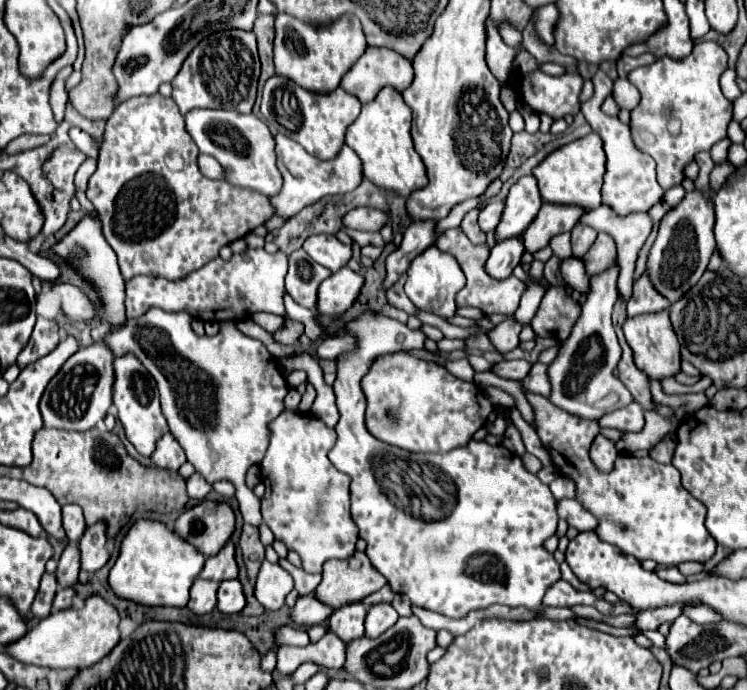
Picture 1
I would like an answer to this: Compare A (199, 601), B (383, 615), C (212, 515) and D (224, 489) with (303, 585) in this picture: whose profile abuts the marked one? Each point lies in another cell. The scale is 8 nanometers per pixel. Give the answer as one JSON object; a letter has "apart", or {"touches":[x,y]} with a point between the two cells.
{"A":"apart","B":"apart","C":"apart","D":"apart"}

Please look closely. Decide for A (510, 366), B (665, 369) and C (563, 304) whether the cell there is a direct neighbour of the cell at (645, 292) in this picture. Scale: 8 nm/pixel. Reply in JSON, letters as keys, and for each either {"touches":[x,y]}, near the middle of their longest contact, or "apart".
{"A":"apart","B":{"touches":[647,312]},"C":"apart"}

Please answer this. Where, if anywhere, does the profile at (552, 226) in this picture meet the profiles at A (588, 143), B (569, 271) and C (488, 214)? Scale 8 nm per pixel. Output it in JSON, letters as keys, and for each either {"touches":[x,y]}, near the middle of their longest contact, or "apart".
{"A":{"touches":[564,206]},"B":"apart","C":"apart"}

